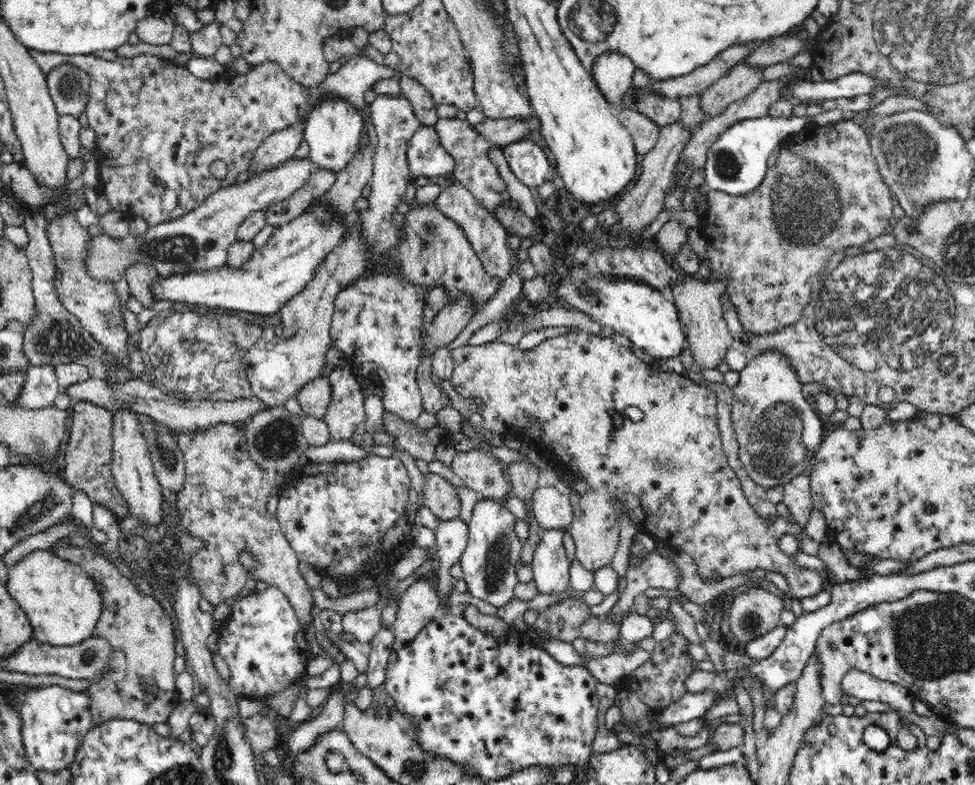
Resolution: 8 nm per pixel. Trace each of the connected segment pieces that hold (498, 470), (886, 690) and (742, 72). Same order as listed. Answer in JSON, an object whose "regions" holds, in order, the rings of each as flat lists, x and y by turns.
{"regions":[[[472,450,470,452,457,452,452,460,451,469,458,475,466,490,470,493,483,494,494,499,506,498,508,492,508,476,505,474,506,465,486,451]],[[850,669,840,682,845,694,856,696,860,700,878,700,906,715,914,712,915,697,910,694,908,688,876,678,876,676]],[[740,62,701,92,700,108,707,118,716,117,732,102,746,98,762,81,762,70]]]}

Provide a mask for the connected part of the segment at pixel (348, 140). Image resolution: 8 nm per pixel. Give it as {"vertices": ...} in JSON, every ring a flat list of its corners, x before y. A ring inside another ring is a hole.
{"vertices":[[324,98,307,116,303,138,309,145,309,157,315,167,334,172,342,171,358,151,364,128,361,114,347,100]]}

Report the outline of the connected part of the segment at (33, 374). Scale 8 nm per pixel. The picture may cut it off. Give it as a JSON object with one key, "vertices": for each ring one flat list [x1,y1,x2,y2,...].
{"vertices":[[52,364,30,366,25,374,27,378,21,394,10,406,31,410,54,407,56,396,62,392,55,367]]}

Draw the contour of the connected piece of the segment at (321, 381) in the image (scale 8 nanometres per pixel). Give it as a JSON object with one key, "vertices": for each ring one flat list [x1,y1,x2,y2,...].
{"vertices":[[319,377,308,382,295,396,306,415,318,420,324,419,332,399,329,378]]}

